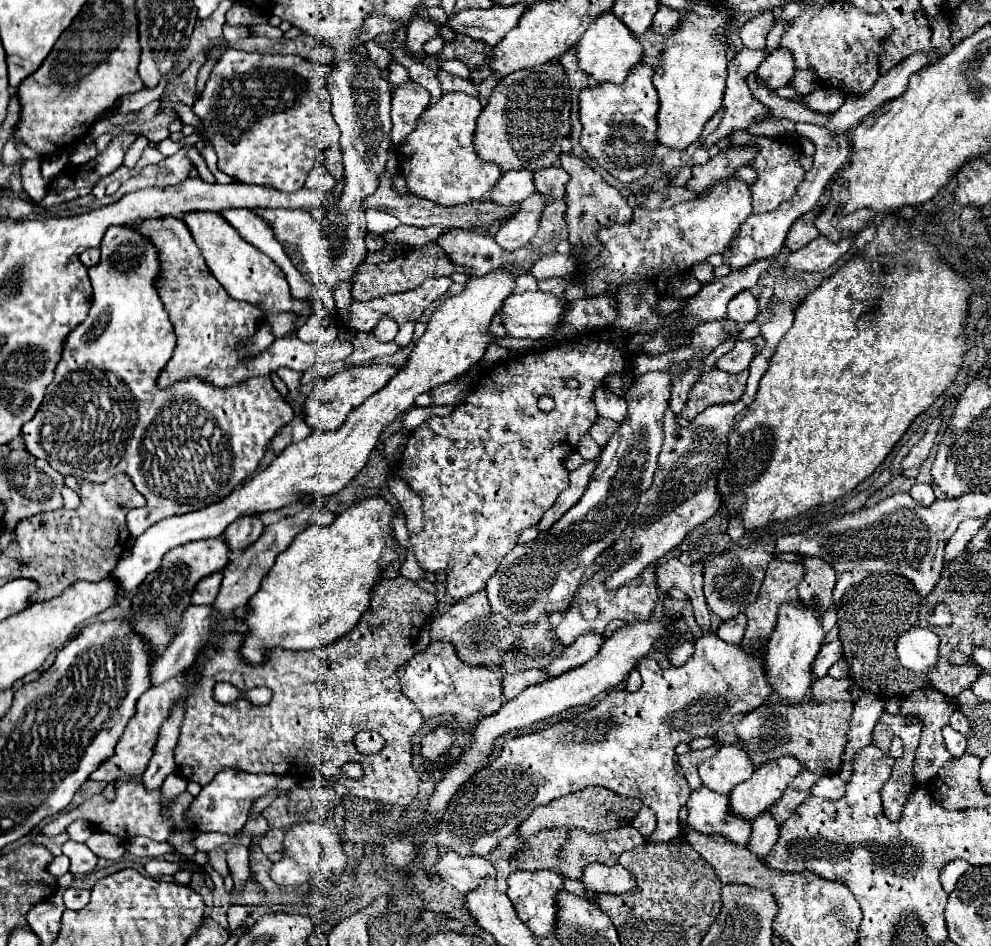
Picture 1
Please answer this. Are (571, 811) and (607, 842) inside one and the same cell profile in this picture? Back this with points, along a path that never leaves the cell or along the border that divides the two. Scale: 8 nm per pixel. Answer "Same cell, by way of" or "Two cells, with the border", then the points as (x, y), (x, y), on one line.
Two cells, with the border (523, 847), (529, 848), (531, 846), (531, 838), (544, 829), (580, 828), (591, 834), (602, 834), (612, 829), (619, 829), (628, 825), (632, 826)

